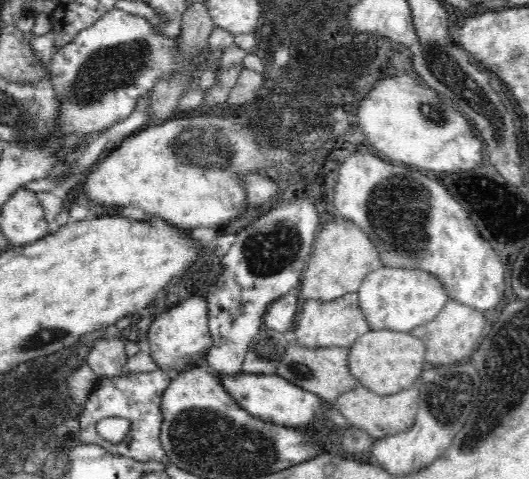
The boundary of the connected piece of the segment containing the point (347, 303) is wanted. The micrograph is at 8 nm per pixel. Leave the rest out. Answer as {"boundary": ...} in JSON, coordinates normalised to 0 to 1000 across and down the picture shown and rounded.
{"boundary":[[[669,610],[648,616],[643,624],[631,624],[631,628],[578,626],[571,639],[571,662],[558,672],[548,701],[582,729],[601,729],[601,724],[660,727],[681,699],[688,699],[699,689],[692,660],[684,656],[677,614]]]}

